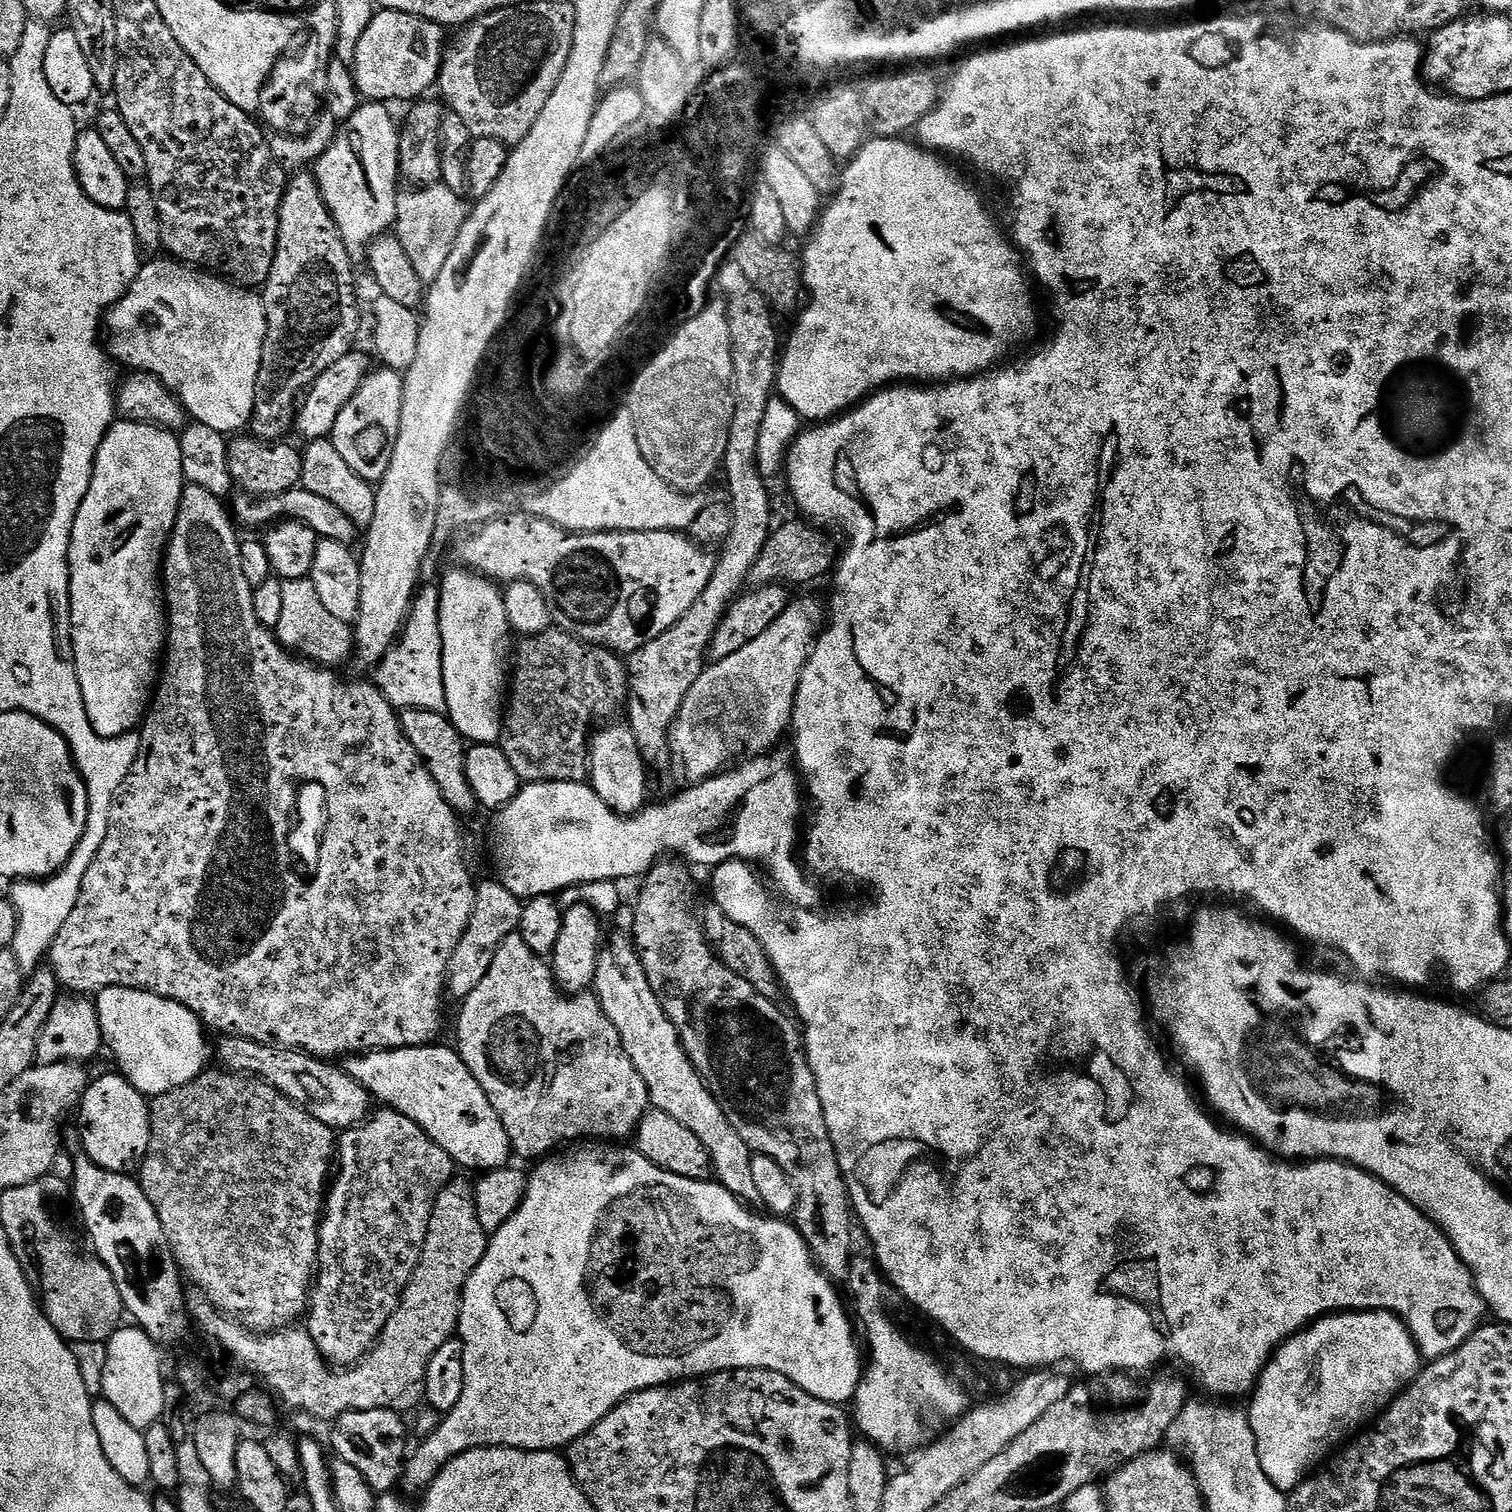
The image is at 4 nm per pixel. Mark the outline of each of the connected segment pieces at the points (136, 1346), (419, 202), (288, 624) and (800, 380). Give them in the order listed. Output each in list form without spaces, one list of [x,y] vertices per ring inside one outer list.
[[[122,1326],[106,1342],[106,1370],[102,1377],[102,1396],[110,1402],[110,1406],[114,1406],[114,1410],[118,1410],[118,1414],[122,1414],[122,1418],[126,1418],[126,1422],[130,1422],[130,1426],[143,1430],[165,1419],[164,1408],[167,1409],[170,1404],[167,1400],[169,1389],[164,1386],[164,1364],[160,1361],[161,1345],[155,1344],[143,1328],[131,1327]]]
[[[443,186],[413,187],[412,192],[401,191],[396,198],[396,223],[394,235],[402,242],[402,250],[410,254],[410,264],[425,286],[430,286],[442,274],[446,258],[458,238],[466,219],[465,197]]]
[[[311,578],[306,580],[285,580],[282,586],[282,618],[279,619],[274,635],[289,652],[299,654],[321,666],[340,666],[354,648],[354,632],[349,621],[334,618],[326,606],[322,606],[322,598],[318,598],[318,590],[314,590]]]
[[[872,138],[872,139],[869,139],[869,141],[868,141],[868,143],[867,143],[867,144],[863,144],[863,146],[862,146],[862,147],[861,147],[861,148],[859,148],[859,150],[857,150],[857,151],[856,151],[856,155],[855,155],[855,156],[853,156],[853,157],[852,157],[852,159],[851,159],[851,160],[849,160],[849,161],[847,161],[847,164],[846,164],[846,167],[845,167],[845,168],[848,168],[848,169],[846,169],[846,170],[845,170],[845,172],[844,172],[844,169],[843,169],[843,172],[842,172],[842,175],[841,175],[841,176],[840,176],[840,177],[839,177],[839,180],[838,180],[838,187],[837,187],[837,188],[836,188],[836,189],[835,189],[835,192],[834,192],[834,195],[833,195],[833,196],[832,196],[832,197],[831,197],[831,199],[832,199],[832,198],[833,198],[833,200],[832,200],[832,201],[830,201],[830,202],[829,202],[829,204],[828,204],[828,201],[827,201],[827,204],[826,204],[826,207],[825,207],[825,208],[824,208],[824,209],[823,209],[823,212],[822,212],[822,215],[821,215],[821,217],[820,217],[820,219],[819,219],[819,221],[818,221],[818,223],[817,223],[817,225],[816,225],[816,227],[815,227],[815,229],[814,229],[814,231],[813,231],[813,232],[812,232],[812,233],[811,233],[811,235],[809,235],[809,236],[808,236],[808,237],[807,237],[807,240],[806,240],[806,243],[808,243],[808,245],[806,245],[806,246],[805,246],[805,248],[804,248],[804,260],[803,260],[803,256],[802,256],[802,284],[803,284],[803,287],[804,287],[804,288],[805,288],[805,289],[806,289],[806,303],[805,303],[805,304],[804,304],[804,305],[803,305],[803,308],[804,308],[804,307],[805,307],[805,308],[804,308],[804,313],[802,313],[802,312],[803,312],[803,308],[802,308],[802,311],[801,311],[801,312],[800,312],[800,313],[799,313],[799,315],[797,315],[797,316],[796,316],[796,317],[795,317],[795,319],[796,319],[796,318],[797,318],[797,320],[796,320],[796,325],[794,325],[794,326],[793,326],[793,328],[792,328],[792,333],[790,333],[790,334],[789,334],[789,336],[788,336],[788,340],[787,340],[787,336],[786,336],[786,343],[785,343],[785,344],[784,344],[784,345],[783,345],[783,348],[782,348],[782,355],[781,355],[781,356],[780,356],[780,357],[779,357],[779,372],[778,372],[778,373],[777,373],[777,375],[776,375],[776,382],[775,382],[775,387],[776,387],[776,388],[777,388],[777,389],[778,389],[778,396],[779,396],[779,397],[780,397],[780,398],[781,398],[781,399],[783,399],[783,400],[785,400],[785,401],[786,401],[786,403],[788,403],[788,404],[789,404],[789,405],[790,405],[790,407],[792,407],[792,408],[793,408],[793,410],[795,410],[795,411],[796,411],[796,412],[797,412],[797,414],[798,414],[798,415],[799,415],[799,416],[800,416],[800,417],[801,417],[801,418],[803,418],[803,419],[804,419],[804,420],[805,420],[805,421],[808,421],[808,422],[827,422],[827,421],[829,421],[829,420],[831,420],[831,419],[833,419],[833,418],[835,418],[835,417],[837,417],[837,416],[839,416],[839,415],[841,415],[841,414],[843,414],[843,413],[845,413],[845,412],[847,412],[847,411],[848,411],[848,409],[849,409],[849,408],[851,408],[851,407],[853,407],[853,406],[855,406],[855,405],[857,405],[857,404],[859,404],[859,403],[861,403],[861,402],[863,402],[863,401],[865,401],[865,400],[867,400],[867,399],[868,399],[868,397],[869,397],[869,396],[871,396],[871,395],[872,395],[872,393],[874,393],[874,392],[879,392],[879,391],[881,391],[881,390],[883,390],[883,389],[885,389],[885,388],[887,388],[887,387],[889,387],[889,386],[892,386],[892,385],[895,385],[895,384],[896,384],[896,383],[897,383],[897,382],[947,382],[947,381],[949,381],[949,380],[951,380],[951,379],[953,379],[953,378],[967,378],[967,377],[969,377],[969,376],[979,376],[979,375],[980,375],[980,373],[981,373],[981,372],[987,372],[987,371],[989,371],[989,370],[991,370],[991,369],[993,369],[993,368],[995,368],[995,367],[997,367],[997,366],[1000,366],[1000,365],[1003,365],[1003,364],[1004,364],[1004,363],[1005,363],[1005,361],[1007,361],[1007,360],[1008,360],[1008,359],[1009,359],[1009,357],[1011,357],[1011,356],[1008,356],[1008,355],[1010,355],[1010,354],[1011,354],[1011,352],[1012,352],[1012,351],[1014,351],[1014,350],[1015,350],[1015,348],[1016,348],[1016,347],[1018,347],[1018,346],[1019,346],[1019,344],[1024,344],[1024,343],[1026,343],[1026,342],[1027,342],[1027,340],[1028,340],[1028,335],[1030,335],[1030,334],[1031,334],[1031,332],[1032,332],[1032,331],[1034,331],[1034,330],[1035,330],[1035,328],[1036,328],[1036,304],[1035,304],[1035,302],[1034,302],[1034,301],[1032,301],[1032,288],[1033,288],[1033,289],[1034,289],[1034,284],[1033,284],[1033,281],[1032,281],[1032,280],[1031,280],[1031,279],[1030,279],[1030,276],[1029,276],[1029,273],[1028,273],[1028,272],[1027,272],[1027,271],[1026,271],[1026,264],[1025,264],[1025,261],[1024,261],[1024,260],[1023,260],[1023,259],[1022,259],[1022,256],[1021,256],[1021,253],[1020,253],[1020,252],[1019,252],[1019,251],[1018,251],[1018,249],[1017,249],[1017,247],[1016,247],[1016,245],[1015,245],[1015,244],[1013,244],[1013,243],[1012,243],[1012,241],[1011,241],[1011,239],[1009,239],[1009,237],[1008,237],[1008,236],[1007,236],[1007,235],[1006,235],[1006,232],[1005,232],[1005,229],[1004,229],[1004,232],[1003,232],[1003,230],[1002,230],[1002,229],[1000,229],[1000,224],[999,224],[999,222],[998,222],[998,221],[996,221],[996,220],[995,220],[995,218],[994,218],[994,217],[992,217],[992,212],[991,212],[991,210],[990,210],[990,209],[988,209],[988,208],[987,208],[987,206],[986,206],[986,205],[984,205],[984,200],[983,200],[983,198],[982,198],[982,197],[980,197],[980,192],[979,192],[979,190],[978,190],[978,189],[976,189],[976,188],[975,188],[975,186],[974,186],[974,185],[972,185],[972,184],[971,184],[971,182],[970,182],[970,181],[968,181],[968,180],[967,180],[967,178],[966,178],[966,177],[964,177],[964,176],[963,176],[963,174],[962,174],[962,173],[960,173],[960,172],[959,172],[959,170],[958,170],[958,169],[956,169],[956,168],[951,168],[951,166],[950,166],[950,165],[948,165],[948,164],[947,164],[947,162],[948,162],[948,163],[949,163],[949,161],[948,161],[948,160],[947,160],[947,159],[945,159],[945,157],[944,157],[944,156],[943,156],[943,155],[940,155],[940,154],[937,154],[937,153],[935,153],[935,152],[933,152],[933,151],[931,151],[931,150],[929,150],[929,149],[927,149],[927,148],[925,148],[925,147],[923,147],[923,146],[921,146],[921,145],[920,145],[920,144],[919,144],[919,143],[916,143],[916,142],[913,142],[913,144],[911,144],[911,142],[910,142],[910,141],[908,141],[908,138]]]

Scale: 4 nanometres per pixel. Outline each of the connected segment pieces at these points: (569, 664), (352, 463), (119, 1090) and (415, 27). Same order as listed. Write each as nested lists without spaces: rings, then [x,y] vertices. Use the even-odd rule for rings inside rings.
[[[549,626],[537,636],[525,636],[514,652],[514,675],[504,709],[504,729],[498,741],[501,750],[510,758],[510,766],[518,770],[521,781],[529,784],[542,782],[574,782],[588,780],[588,724],[599,725],[613,719],[616,711],[628,703],[628,665],[617,653],[598,644],[588,644]]]
[[[384,366],[380,370],[381,372],[373,371],[364,380],[358,394],[354,394],[354,398],[350,398],[350,402],[346,402],[342,414],[338,414],[338,422],[334,422],[330,437],[332,444],[338,450],[338,454],[342,454],[342,458],[346,458],[350,470],[358,473],[363,480],[373,482],[379,482],[390,466],[390,458],[400,429],[402,398],[404,397],[404,376],[399,371],[393,371],[389,367]]]
[[[119,1074],[113,1076],[100,1076],[91,1081],[88,1089],[80,1097],[78,1113],[80,1112],[80,1140],[84,1143],[83,1155],[89,1158],[98,1166],[102,1166],[111,1172],[127,1173],[135,1169],[148,1153],[150,1138],[152,1137],[152,1113],[149,1101],[139,1092],[130,1086],[130,1082]]]
[[[379,9],[362,34],[352,61],[356,91],[363,99],[375,103],[421,99],[427,93],[424,91],[440,79],[440,65],[446,51],[444,32],[445,25],[435,24],[421,16]]]

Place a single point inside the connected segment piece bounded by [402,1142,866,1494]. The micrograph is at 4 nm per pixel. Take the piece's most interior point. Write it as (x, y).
(614, 1276)

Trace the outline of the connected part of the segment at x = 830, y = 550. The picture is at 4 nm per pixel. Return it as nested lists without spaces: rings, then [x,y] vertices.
[[[792,520],[781,528],[776,526],[771,529],[762,554],[758,555],[757,562],[749,572],[747,581],[749,585],[808,584],[811,580],[822,579],[824,575],[827,577],[835,569],[838,563],[838,548],[820,533],[823,531],[815,523],[800,520]]]

